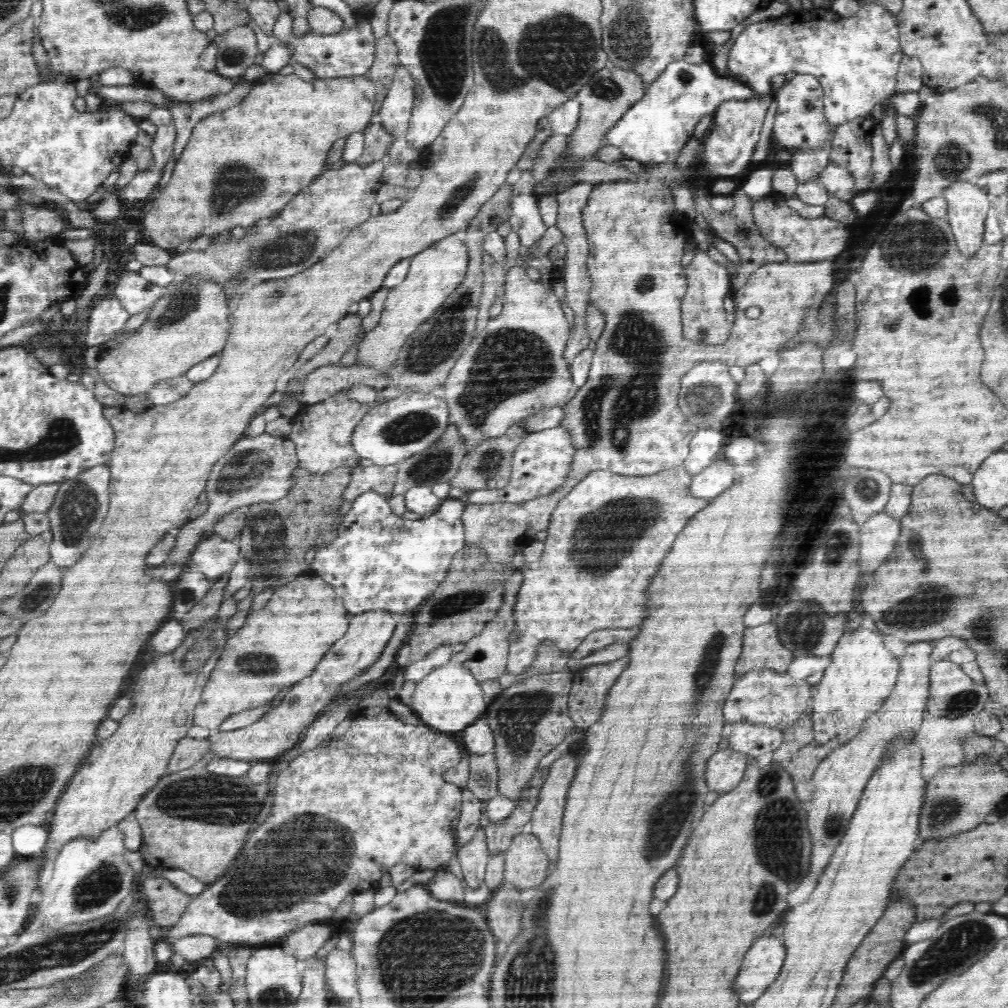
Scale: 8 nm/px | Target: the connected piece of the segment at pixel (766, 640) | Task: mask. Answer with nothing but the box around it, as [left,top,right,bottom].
[736,624,792,676]

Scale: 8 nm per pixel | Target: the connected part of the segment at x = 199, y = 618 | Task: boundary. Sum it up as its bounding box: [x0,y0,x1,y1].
[182,574,229,632]

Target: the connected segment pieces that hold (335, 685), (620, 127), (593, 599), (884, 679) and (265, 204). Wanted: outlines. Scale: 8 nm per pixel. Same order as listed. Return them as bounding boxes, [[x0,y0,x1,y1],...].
[[208,610,400,760],[605,60,754,163],[506,465,708,673],[810,628,898,750],[144,73,376,251]]

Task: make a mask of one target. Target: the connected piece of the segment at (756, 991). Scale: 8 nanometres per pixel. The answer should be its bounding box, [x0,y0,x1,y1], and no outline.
[732,936,785,1004]

